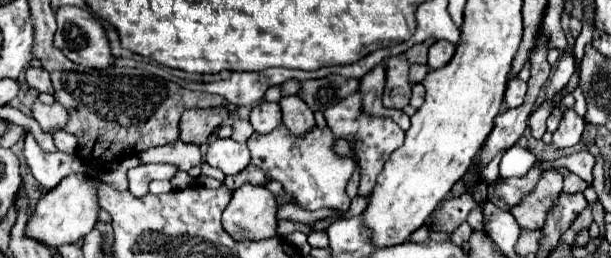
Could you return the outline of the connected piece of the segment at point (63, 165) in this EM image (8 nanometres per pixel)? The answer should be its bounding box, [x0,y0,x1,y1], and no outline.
[24,133,86,191]

